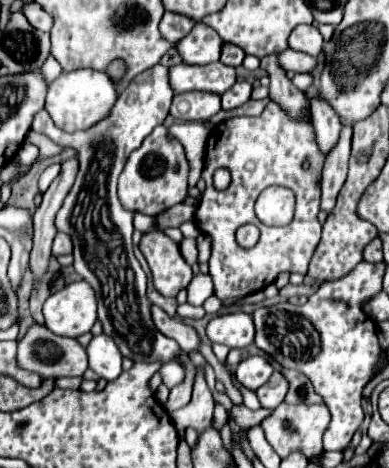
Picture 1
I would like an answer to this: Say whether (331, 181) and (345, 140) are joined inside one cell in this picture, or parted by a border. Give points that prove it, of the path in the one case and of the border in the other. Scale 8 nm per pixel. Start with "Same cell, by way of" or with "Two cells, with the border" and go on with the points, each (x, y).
Same cell, by way of (335, 161)

